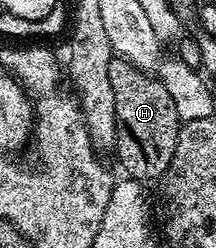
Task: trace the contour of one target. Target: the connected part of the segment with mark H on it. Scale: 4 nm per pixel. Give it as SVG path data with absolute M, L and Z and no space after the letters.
M114 58L109 66L109 81L116 100L115 140L118 160L127 177L142 182L145 176L154 176L165 168L173 151L174 138L178 135L175 121L178 119L172 97L157 75L140 69L121 58Z

